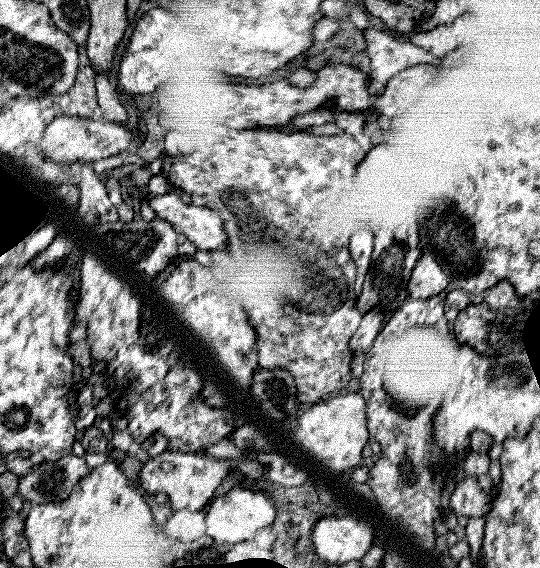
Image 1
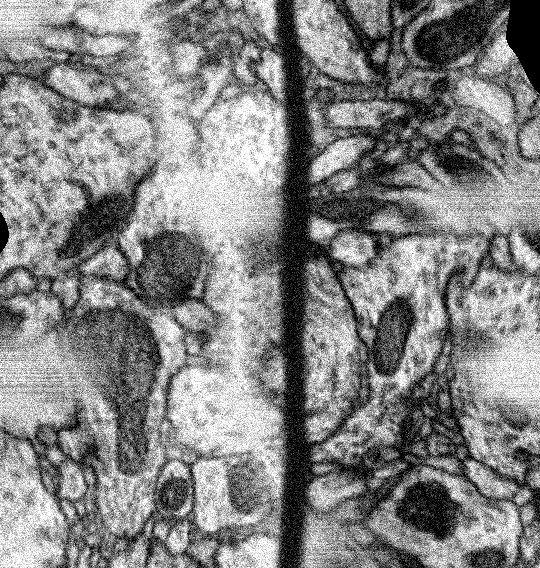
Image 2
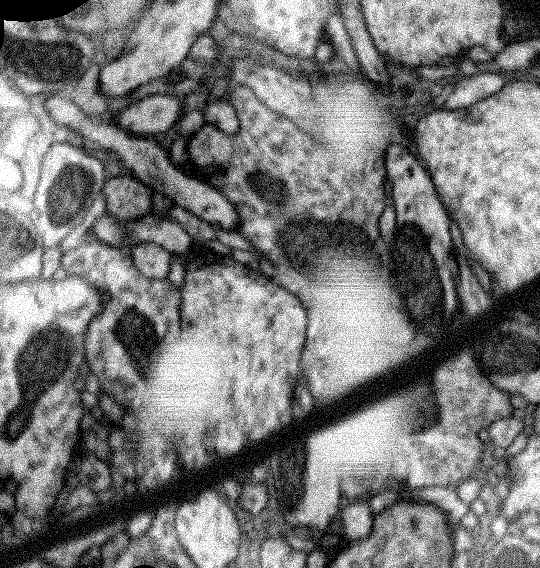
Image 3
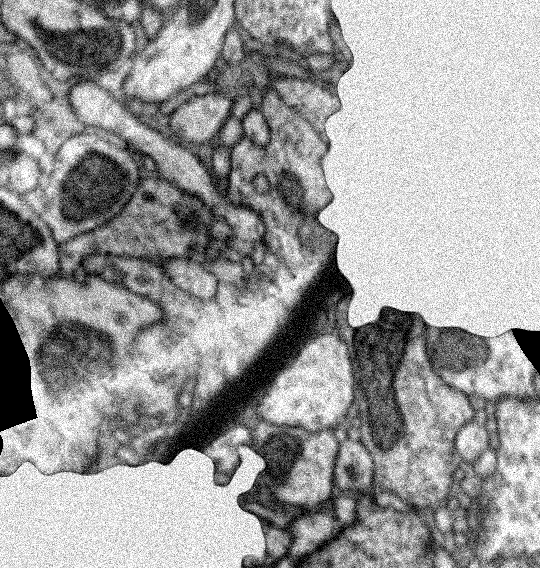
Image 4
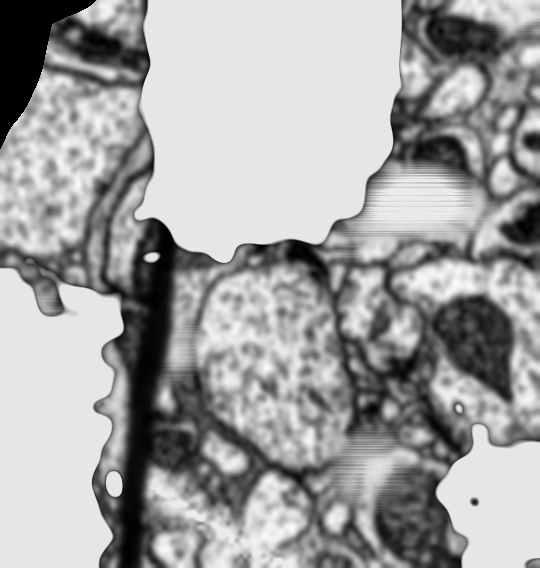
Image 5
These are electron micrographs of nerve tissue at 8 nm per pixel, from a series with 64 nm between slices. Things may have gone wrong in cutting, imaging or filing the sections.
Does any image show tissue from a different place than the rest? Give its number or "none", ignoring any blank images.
none

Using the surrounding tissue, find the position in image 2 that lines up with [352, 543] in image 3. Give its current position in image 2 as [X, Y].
[183, 551]

